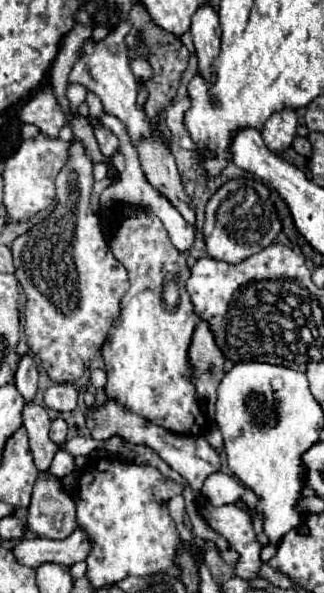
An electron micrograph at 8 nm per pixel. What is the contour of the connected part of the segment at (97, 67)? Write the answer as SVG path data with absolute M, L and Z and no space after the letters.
M120 21L120 25L116 29L112 29L102 41L94 41L92 37L84 41L78 61L74 63L74 69L70 73L70 83L80 83L84 85L88 91L96 93L104 105L104 111L108 115L114 115L118 119L122 119L128 127L128 135L132 139L134 145L138 145L138 141L144 135L150 135L150 123L146 119L146 113L142 107L136 107L136 77L130 69L130 61L128 61L128 49L124 45L124 37L128 35L130 25L128 21Z

